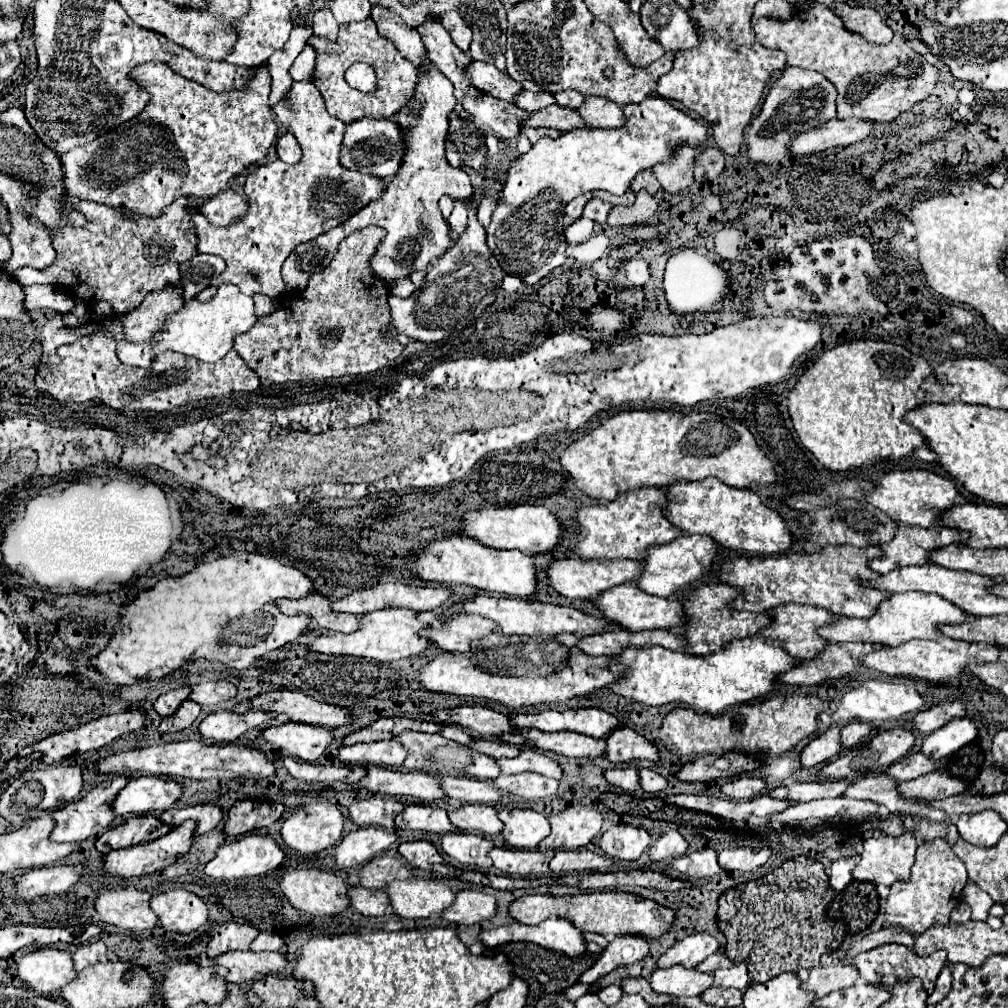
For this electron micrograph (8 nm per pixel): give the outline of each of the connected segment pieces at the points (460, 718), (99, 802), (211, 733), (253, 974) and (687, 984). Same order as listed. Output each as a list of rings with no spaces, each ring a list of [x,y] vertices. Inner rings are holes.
[[[457,706],[457,708],[445,708],[445,710],[433,710],[433,716],[439,718],[439,722],[445,724],[461,724],[461,728],[467,728],[471,732],[479,734],[501,734],[501,732],[513,732],[515,728],[509,724],[505,714],[499,714],[491,708],[483,706]]]
[[[109,776],[107,780],[103,780],[101,784],[97,784],[91,792],[87,792],[83,798],[65,804],[63,808],[57,808],[51,812],[53,820],[55,820],[55,828],[51,832],[51,840],[53,842],[85,842],[91,836],[99,836],[107,830],[107,826],[115,820],[113,812],[109,810],[109,804],[115,800],[117,792],[127,784],[125,776]]]
[[[219,710],[209,714],[201,724],[199,732],[205,740],[211,742],[233,742],[241,734],[245,734],[249,728],[261,728],[265,726],[273,714],[263,714],[263,712],[245,712],[237,714],[233,710]]]
[[[225,952],[215,958],[215,964],[221,964],[229,970],[227,982],[235,984],[253,984],[263,976],[281,974],[289,960],[281,952]]]
[[[681,966],[673,968],[655,968],[649,978],[655,992],[671,994],[671,996],[699,996],[713,984],[711,974],[703,974],[699,970],[687,970]]]

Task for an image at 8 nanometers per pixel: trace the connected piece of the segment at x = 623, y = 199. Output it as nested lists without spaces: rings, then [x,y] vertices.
[[[597,190],[597,192],[593,192],[593,196],[597,196],[597,198],[601,198],[601,200],[609,202],[609,204],[613,204],[613,206],[617,206],[617,204],[621,204],[621,206],[631,206],[631,204],[633,204],[633,200],[635,200],[635,194],[633,194],[631,190],[629,190],[629,192],[625,192],[623,196],[613,196],[613,194],[609,194],[609,192]]]

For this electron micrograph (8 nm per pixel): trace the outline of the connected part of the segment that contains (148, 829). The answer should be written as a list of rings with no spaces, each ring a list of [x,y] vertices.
[[[137,816],[137,818],[129,818],[121,826],[111,828],[103,836],[99,836],[95,842],[95,848],[101,854],[107,854],[111,850],[129,848],[135,844],[157,840],[169,832],[171,828],[163,824],[157,816]]]

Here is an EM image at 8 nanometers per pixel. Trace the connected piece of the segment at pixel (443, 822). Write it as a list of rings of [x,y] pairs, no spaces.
[[[407,806],[401,814],[401,818],[407,822],[409,830],[419,830],[419,832],[435,832],[435,834],[449,834],[455,832],[457,828],[449,822],[447,812],[431,806]]]

